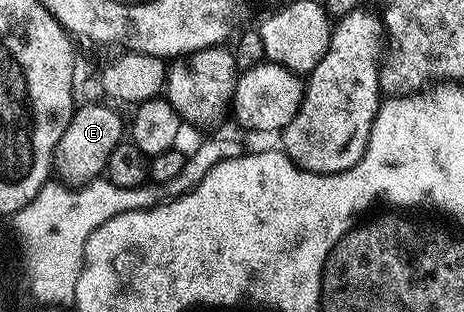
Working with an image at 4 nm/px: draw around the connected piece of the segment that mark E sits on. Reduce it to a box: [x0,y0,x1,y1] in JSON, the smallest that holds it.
[55,104,126,183]

